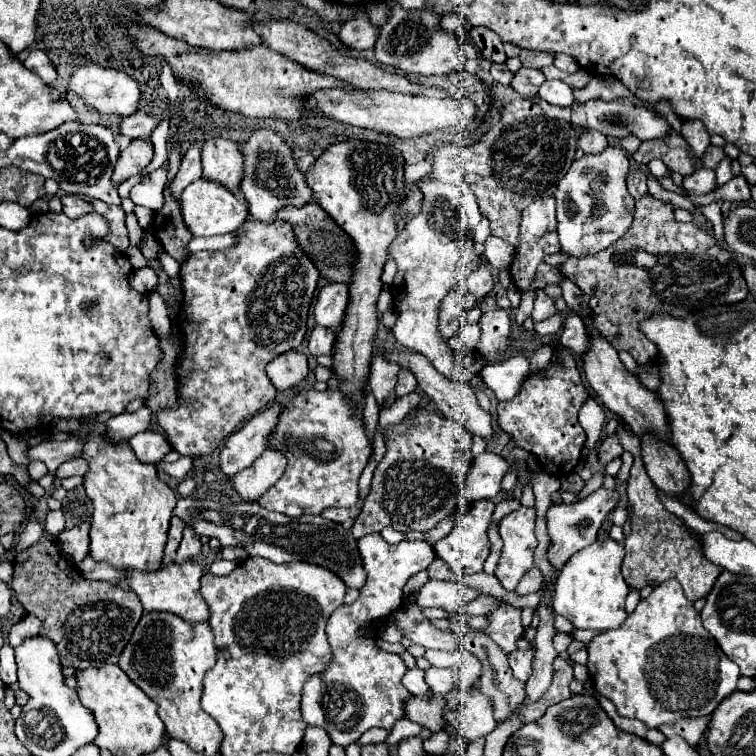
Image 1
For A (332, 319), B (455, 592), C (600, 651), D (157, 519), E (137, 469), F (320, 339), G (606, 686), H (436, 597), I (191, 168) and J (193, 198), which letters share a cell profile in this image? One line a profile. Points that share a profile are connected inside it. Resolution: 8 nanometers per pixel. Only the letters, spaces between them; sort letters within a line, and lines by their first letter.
A
B H
C G
D E
F
I
J

